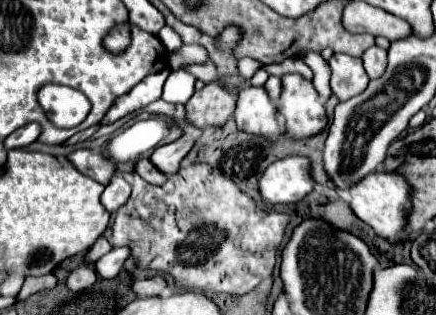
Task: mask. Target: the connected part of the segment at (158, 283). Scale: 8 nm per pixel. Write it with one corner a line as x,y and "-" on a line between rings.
152,276
152,278
142,278
134,282
134,292
144,298
144,296
160,296
166,288
166,278
164,276

